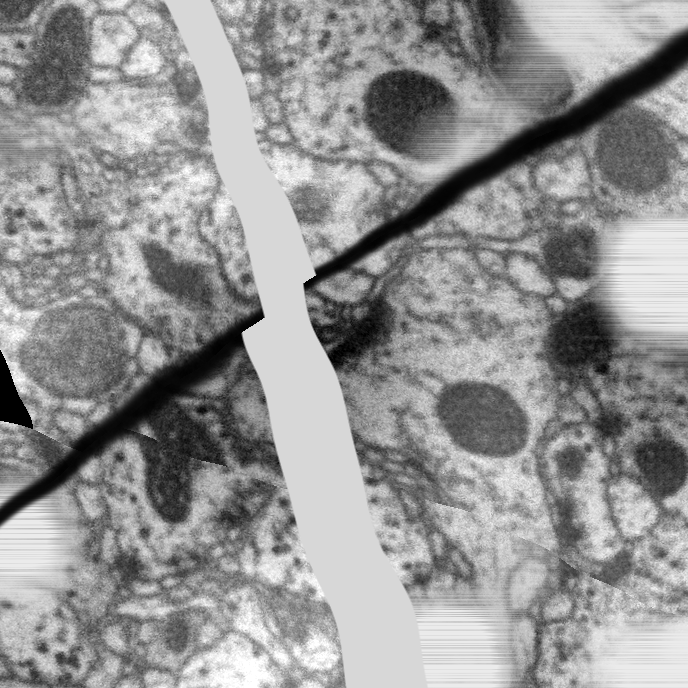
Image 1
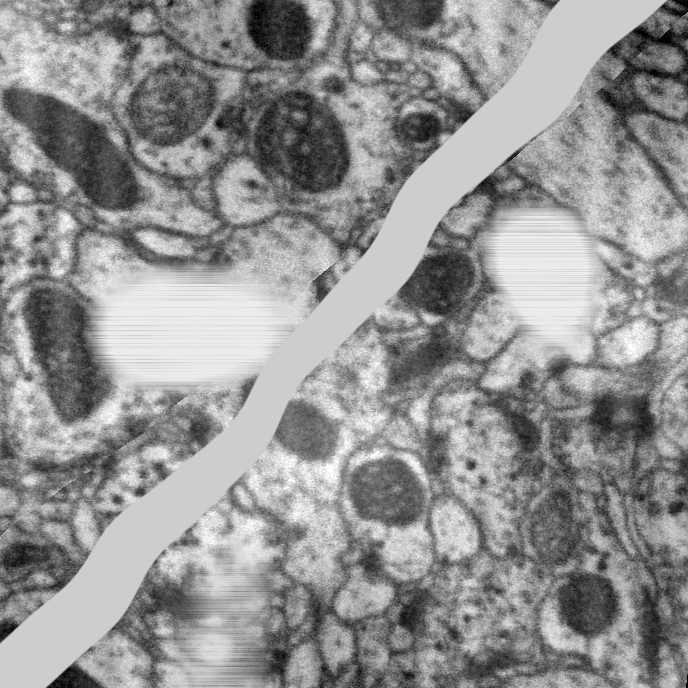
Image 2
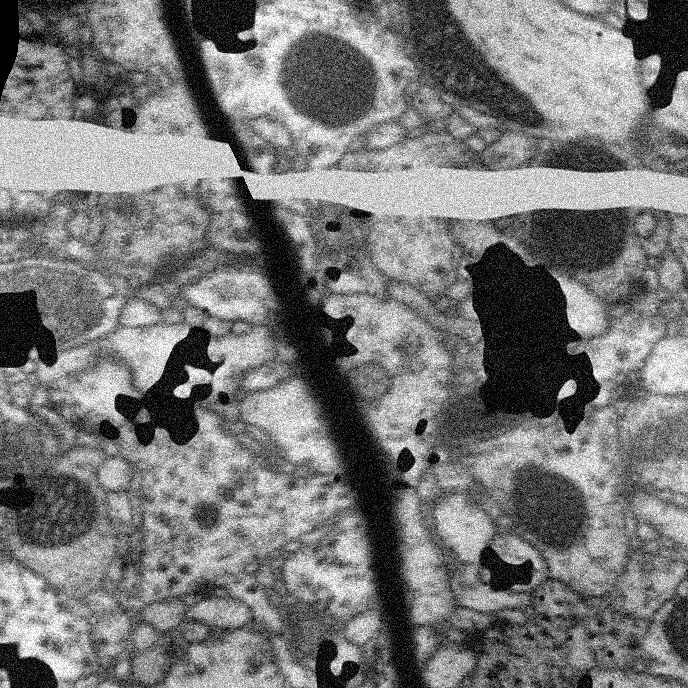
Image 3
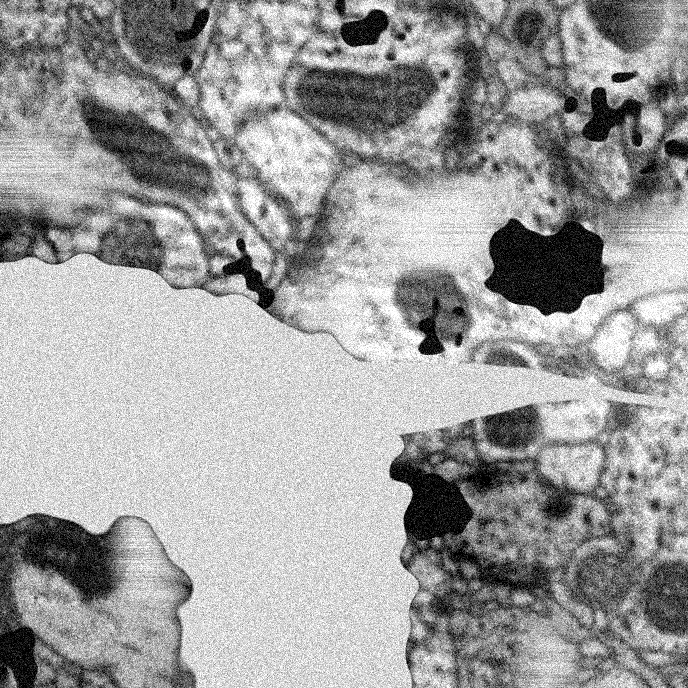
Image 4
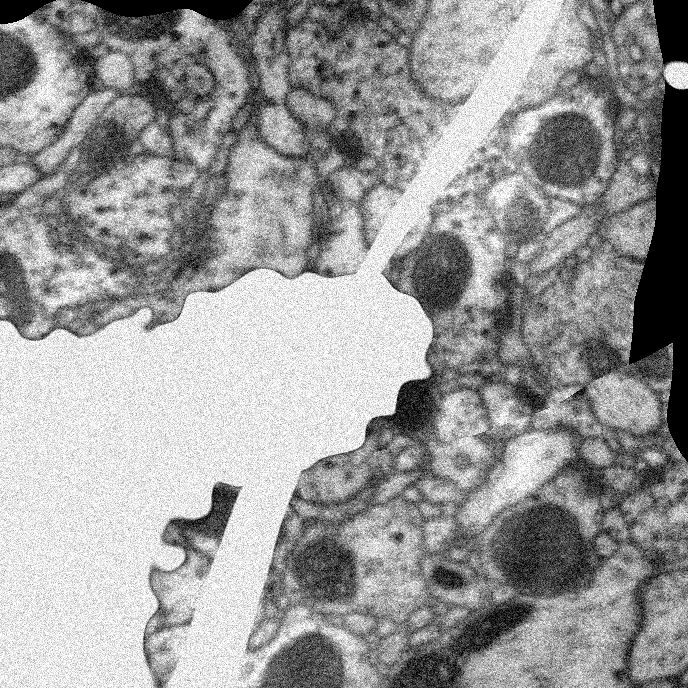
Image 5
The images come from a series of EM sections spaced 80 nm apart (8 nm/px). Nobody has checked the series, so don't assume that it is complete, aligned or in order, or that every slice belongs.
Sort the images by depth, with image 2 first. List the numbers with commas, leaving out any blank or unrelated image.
2, 4, 1, 5, 3

